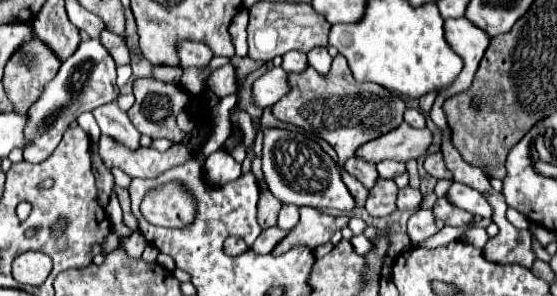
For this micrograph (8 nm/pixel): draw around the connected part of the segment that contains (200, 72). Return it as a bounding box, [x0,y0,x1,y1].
[180,57,230,97]

